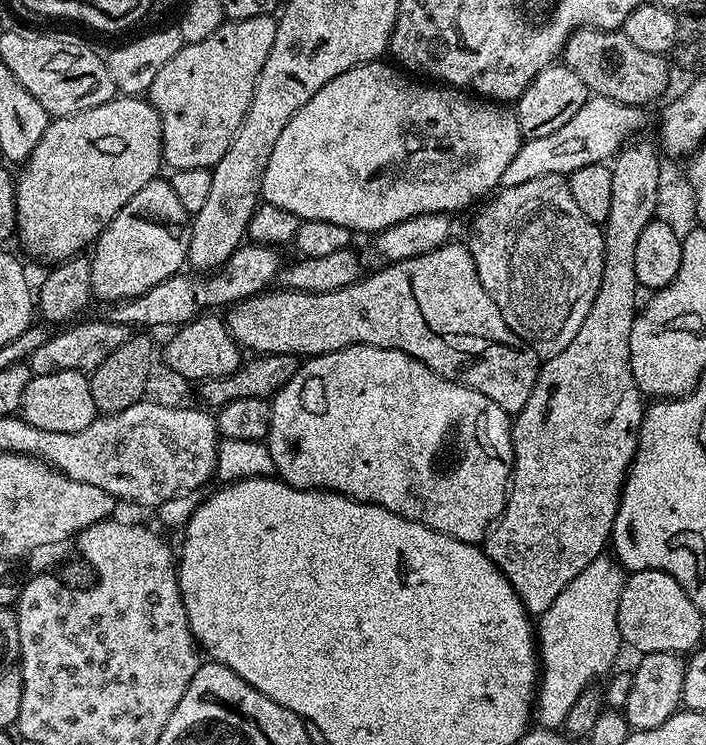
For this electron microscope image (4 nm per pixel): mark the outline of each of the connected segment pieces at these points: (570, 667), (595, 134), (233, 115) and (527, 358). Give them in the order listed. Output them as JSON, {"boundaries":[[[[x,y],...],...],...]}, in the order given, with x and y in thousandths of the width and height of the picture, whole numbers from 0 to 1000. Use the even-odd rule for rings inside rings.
{"boundaries":[[[[851,744],[813,776],[785,803],[785,808],[762,830],[762,928],[756,936],[756,966],[763,976],[792,979],[807,958],[807,948],[819,942],[819,932],[846,917],[844,911],[860,909],[868,901],[867,890],[881,871],[877,838],[873,834],[874,809],[885,784],[887,768],[865,745]]],[[[839,129],[827,138],[824,148],[819,148],[819,153],[813,153],[802,169],[785,174],[785,180],[742,188],[722,223],[717,223],[717,234],[711,234],[708,240],[710,248],[715,252],[739,250],[739,244],[751,244],[751,239],[773,234],[809,234],[824,223],[865,216],[902,181],[907,156],[901,150],[905,149],[894,140],[877,140],[857,129]]],[[[381,19],[361,21],[347,27],[324,26],[297,51],[288,56],[262,59],[224,94],[218,110],[210,118],[208,133],[220,142],[229,164],[231,219],[239,227],[293,226],[299,228],[312,216],[314,207],[326,201],[331,180],[343,169],[348,153],[354,148],[354,137],[360,132],[360,115],[365,110],[365,99],[371,99],[371,89],[377,89],[377,78],[388,62],[392,23]]],[[[630,325],[623,332],[592,341],[586,346],[551,353],[544,357],[540,365],[533,365],[528,370],[517,369],[514,374],[503,376],[496,384],[484,384],[479,389],[467,389],[466,392],[424,392],[415,387],[390,389],[391,392],[374,389],[367,397],[353,397],[348,403],[339,403],[336,408],[330,408],[322,415],[320,434],[323,446],[333,454],[341,468],[351,471],[353,467],[353,474],[357,475],[384,475],[388,478],[411,475],[426,481],[441,481],[460,478],[469,472],[494,467],[499,462],[523,462],[537,467],[562,467],[575,475],[581,475],[592,486],[598,486],[610,499],[619,499],[626,507],[659,515],[663,521],[677,523],[677,529],[688,529],[688,534],[694,534],[694,540],[705,540],[705,545],[711,545],[714,553],[721,556],[734,554],[739,550],[739,545],[745,545],[745,534],[751,534],[751,523],[756,523],[756,513],[765,501],[766,479],[761,478],[759,471],[745,458],[734,454],[734,448],[728,448],[728,443],[722,443],[722,438],[717,438],[717,432],[711,427],[711,416],[705,416],[705,411],[700,411],[700,400],[694,400],[694,395],[688,395],[688,389],[677,373],[677,362],[671,357],[669,337],[663,333],[661,326],[640,326]]]]}

